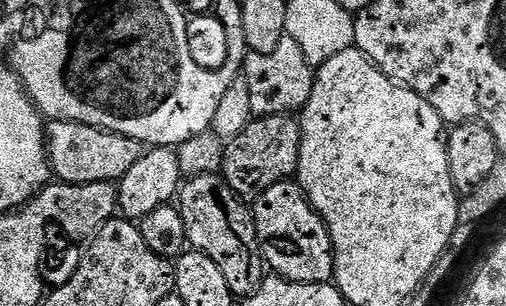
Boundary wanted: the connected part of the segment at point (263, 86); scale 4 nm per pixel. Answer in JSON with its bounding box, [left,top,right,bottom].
[245,36,315,118]

